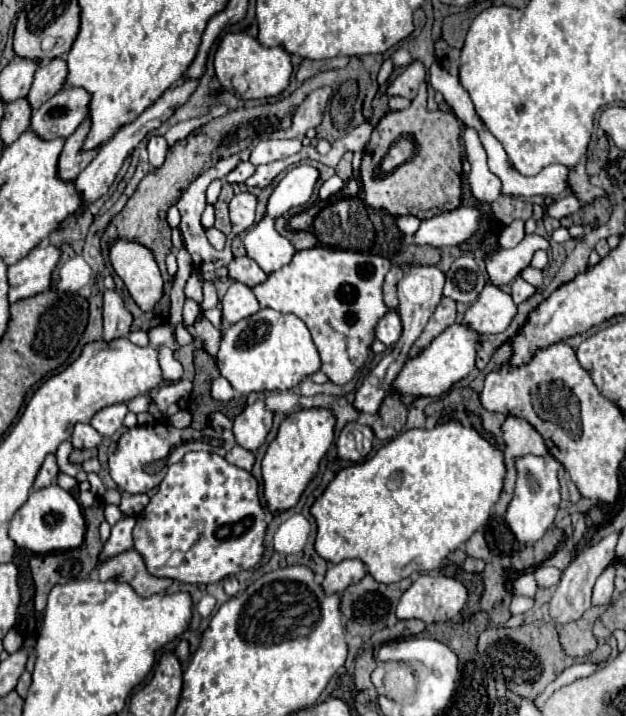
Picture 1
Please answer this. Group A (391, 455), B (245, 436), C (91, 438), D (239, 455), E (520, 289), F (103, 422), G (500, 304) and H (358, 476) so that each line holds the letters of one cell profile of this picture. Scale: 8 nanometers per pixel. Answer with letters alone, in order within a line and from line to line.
A H
B
C
D
E
F
G

